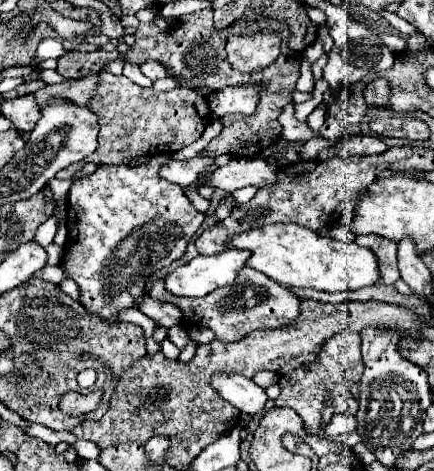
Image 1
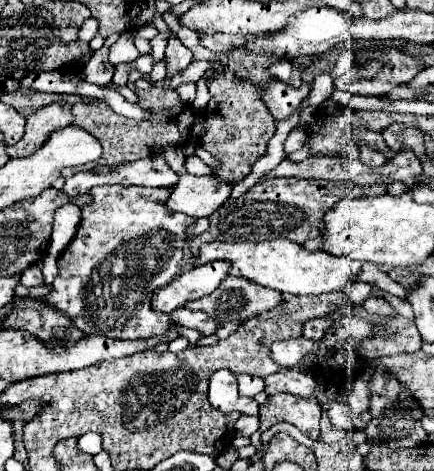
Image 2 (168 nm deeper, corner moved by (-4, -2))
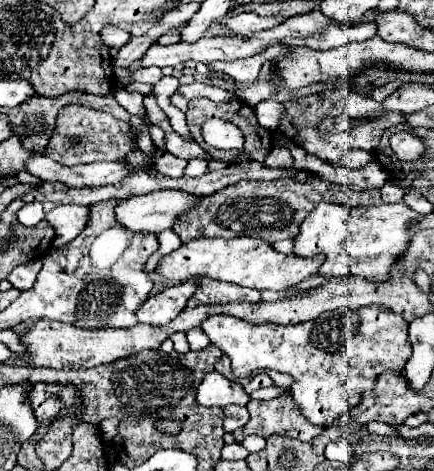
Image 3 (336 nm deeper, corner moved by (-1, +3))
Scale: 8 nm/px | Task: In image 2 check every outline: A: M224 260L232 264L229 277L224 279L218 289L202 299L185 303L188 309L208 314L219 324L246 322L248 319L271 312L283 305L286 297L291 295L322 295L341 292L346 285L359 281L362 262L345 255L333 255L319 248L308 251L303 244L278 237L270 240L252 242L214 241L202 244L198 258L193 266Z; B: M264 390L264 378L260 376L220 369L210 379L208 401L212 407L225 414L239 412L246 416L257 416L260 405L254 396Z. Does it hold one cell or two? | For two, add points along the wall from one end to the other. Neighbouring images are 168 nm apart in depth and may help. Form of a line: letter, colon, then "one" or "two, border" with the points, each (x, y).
A: two, border (229, 276), (246, 276), (263, 286), (275, 288), (285, 295)
B: two, border (237, 374), (236, 385), (238, 389), (244, 395), (249, 395), (253, 398)

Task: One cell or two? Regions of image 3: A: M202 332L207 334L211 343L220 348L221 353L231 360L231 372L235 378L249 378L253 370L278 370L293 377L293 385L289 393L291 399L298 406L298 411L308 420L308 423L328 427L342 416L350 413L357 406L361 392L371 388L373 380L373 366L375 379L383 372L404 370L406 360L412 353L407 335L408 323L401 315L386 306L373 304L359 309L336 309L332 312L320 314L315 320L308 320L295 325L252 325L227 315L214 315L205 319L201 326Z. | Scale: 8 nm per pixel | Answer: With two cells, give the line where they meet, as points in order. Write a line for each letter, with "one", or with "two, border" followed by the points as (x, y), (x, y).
A: one

